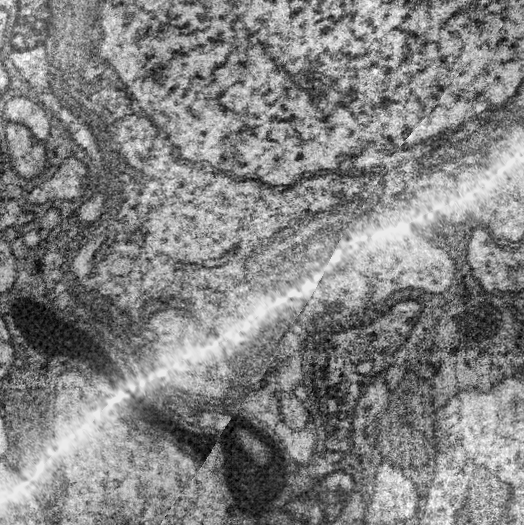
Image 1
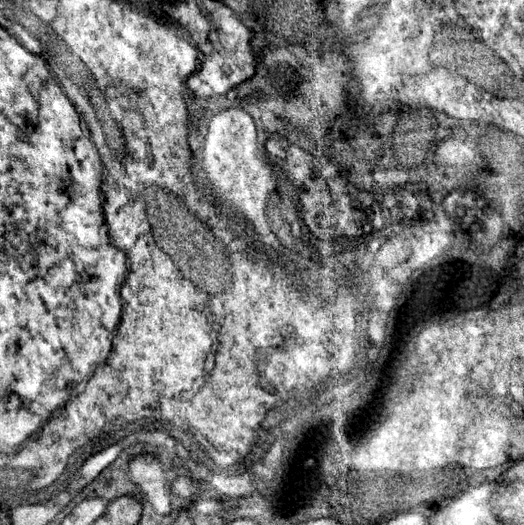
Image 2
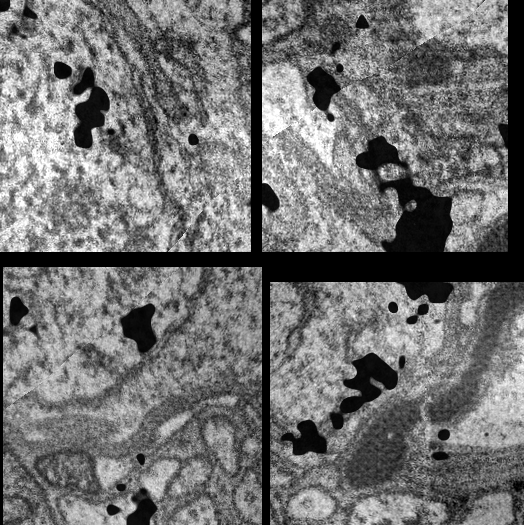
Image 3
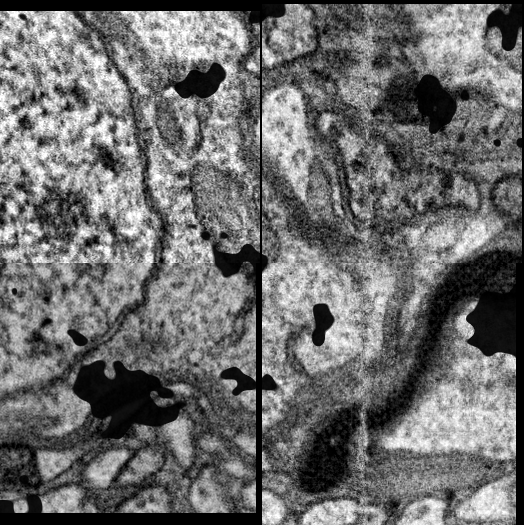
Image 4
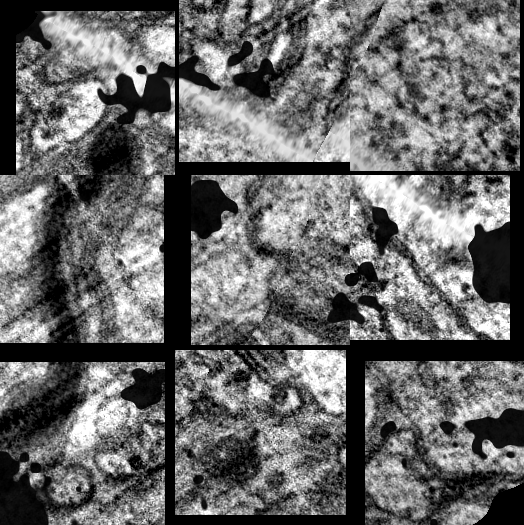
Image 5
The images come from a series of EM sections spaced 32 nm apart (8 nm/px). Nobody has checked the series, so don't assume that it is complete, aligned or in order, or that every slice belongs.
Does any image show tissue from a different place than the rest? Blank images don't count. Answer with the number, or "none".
none

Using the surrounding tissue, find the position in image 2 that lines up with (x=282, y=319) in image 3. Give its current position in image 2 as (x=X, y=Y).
(x=195, y=343)

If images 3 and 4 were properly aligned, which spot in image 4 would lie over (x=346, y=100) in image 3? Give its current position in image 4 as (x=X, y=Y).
(x=325, y=139)

